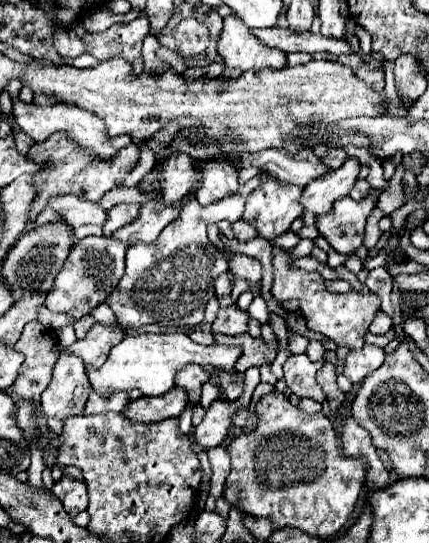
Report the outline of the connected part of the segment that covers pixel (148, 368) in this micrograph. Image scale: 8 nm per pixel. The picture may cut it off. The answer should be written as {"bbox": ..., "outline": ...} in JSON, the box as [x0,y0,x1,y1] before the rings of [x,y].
{"bbox":[87,332,239,396],"outline":[[[171,332],[171,334],[137,334],[137,336],[125,336],[117,346],[111,348],[107,362],[99,368],[87,370],[89,382],[93,390],[105,394],[109,390],[141,390],[143,396],[161,396],[175,388],[175,374],[183,370],[187,364],[199,364],[199,366],[213,366],[221,368],[231,374],[233,382],[237,382],[237,370],[235,362],[239,360],[239,346],[201,346],[195,344],[187,334],[183,332]]]}

